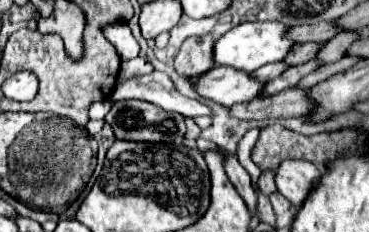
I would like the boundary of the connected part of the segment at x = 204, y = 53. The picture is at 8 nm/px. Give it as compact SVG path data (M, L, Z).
M209 35L185 39L181 51L175 57L177 73L187 79L193 79L213 67L213 43L215 39Z

